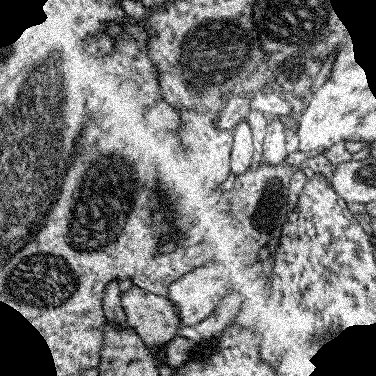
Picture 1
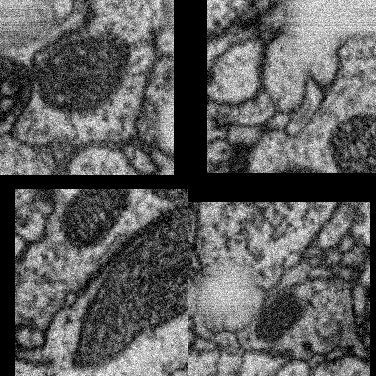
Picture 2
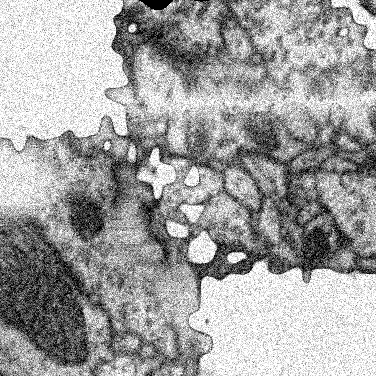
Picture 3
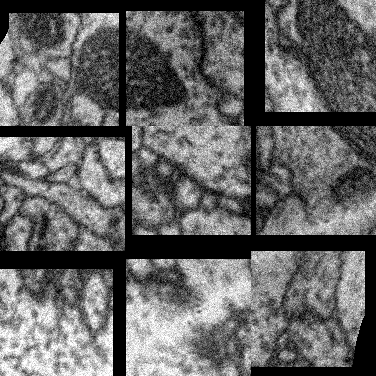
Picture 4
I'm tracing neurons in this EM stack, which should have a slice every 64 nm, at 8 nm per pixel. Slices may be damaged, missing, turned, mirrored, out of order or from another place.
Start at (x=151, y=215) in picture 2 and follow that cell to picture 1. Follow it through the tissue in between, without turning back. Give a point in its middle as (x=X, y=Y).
(x=101, y=234)

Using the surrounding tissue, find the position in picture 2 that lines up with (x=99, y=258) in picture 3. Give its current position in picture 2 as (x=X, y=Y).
(x=69, y=259)

